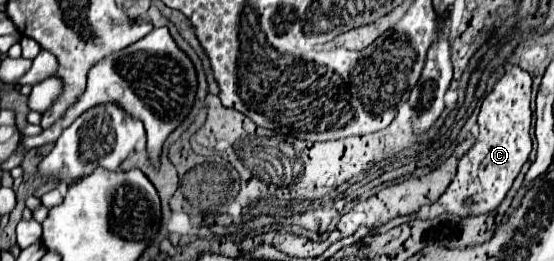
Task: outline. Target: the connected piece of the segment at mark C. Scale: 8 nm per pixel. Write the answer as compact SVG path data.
M514 66L510 72L506 72L498 80L494 90L484 98L480 106L480 114L478 114L480 136L476 144L460 160L458 174L450 182L448 190L440 196L438 202L424 206L416 214L406 216L406 222L416 220L416 218L420 220L436 218L444 212L456 214L460 218L480 216L500 206L500 202L506 198L506 192L512 188L514 178L520 174L520 168L524 166L524 162L528 160L528 154L532 151L531 94L532 77L518 66Z

